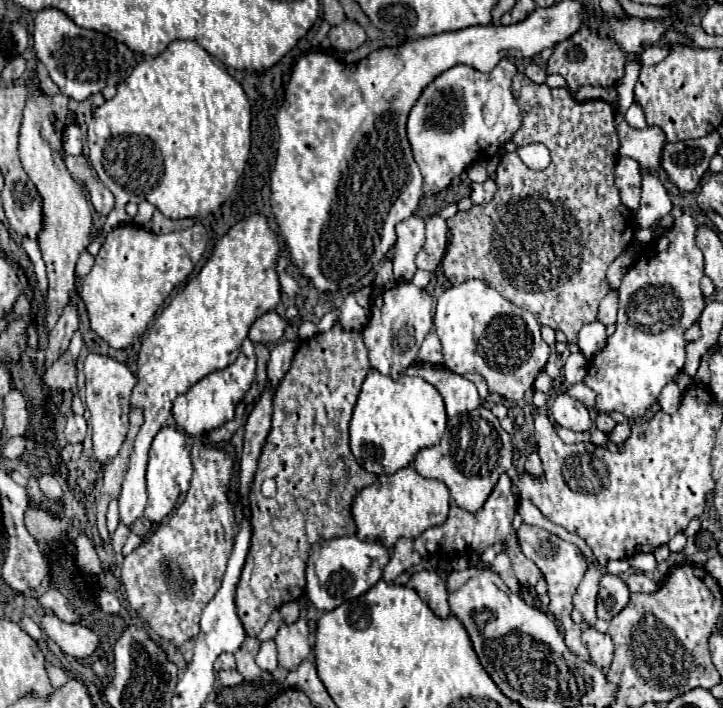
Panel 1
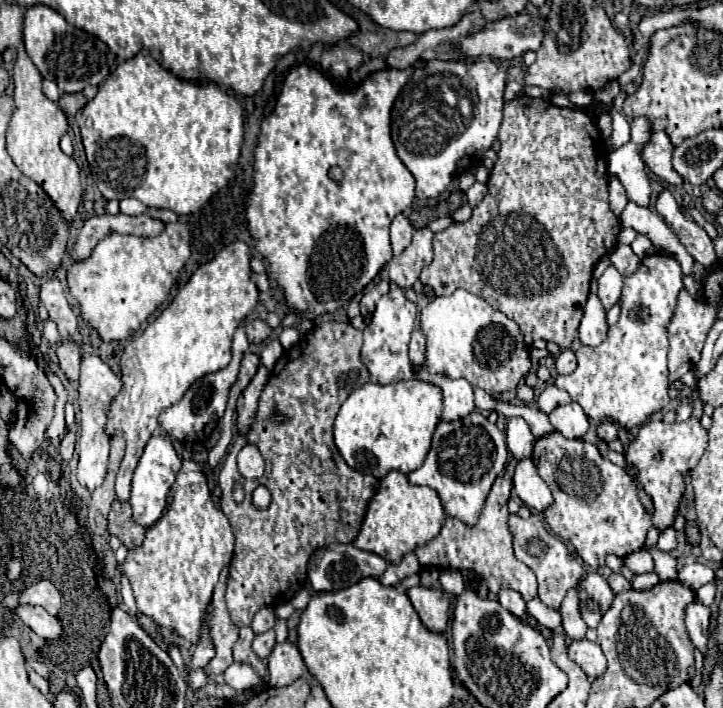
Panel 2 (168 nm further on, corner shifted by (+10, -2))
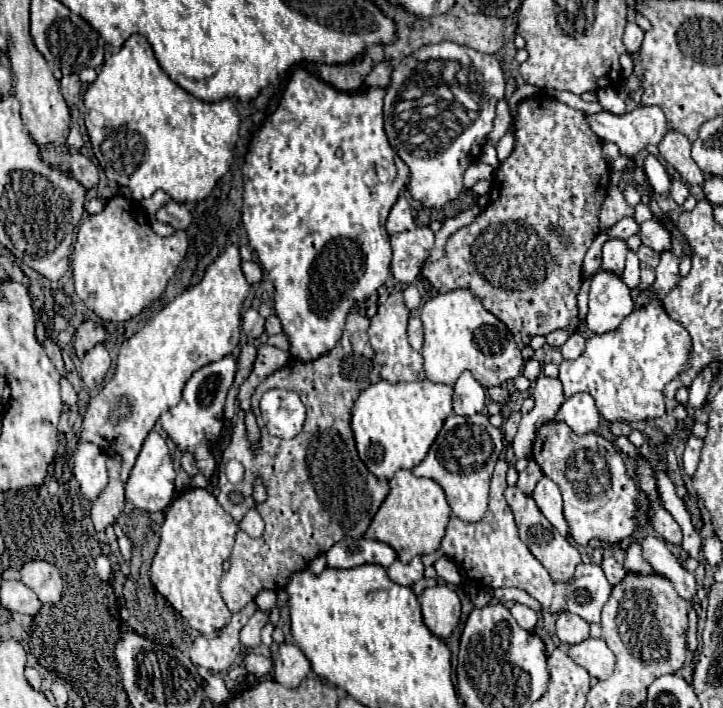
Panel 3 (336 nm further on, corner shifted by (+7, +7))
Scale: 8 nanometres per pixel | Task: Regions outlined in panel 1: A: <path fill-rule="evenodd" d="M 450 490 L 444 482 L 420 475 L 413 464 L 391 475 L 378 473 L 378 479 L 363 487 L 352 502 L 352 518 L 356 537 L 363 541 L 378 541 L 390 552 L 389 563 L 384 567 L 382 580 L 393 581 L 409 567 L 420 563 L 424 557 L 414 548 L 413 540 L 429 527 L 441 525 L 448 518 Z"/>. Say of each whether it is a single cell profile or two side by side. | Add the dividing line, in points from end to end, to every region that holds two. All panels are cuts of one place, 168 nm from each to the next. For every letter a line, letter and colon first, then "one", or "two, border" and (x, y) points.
A: two, border (413, 539), (400, 537), (393, 544), (391, 550)

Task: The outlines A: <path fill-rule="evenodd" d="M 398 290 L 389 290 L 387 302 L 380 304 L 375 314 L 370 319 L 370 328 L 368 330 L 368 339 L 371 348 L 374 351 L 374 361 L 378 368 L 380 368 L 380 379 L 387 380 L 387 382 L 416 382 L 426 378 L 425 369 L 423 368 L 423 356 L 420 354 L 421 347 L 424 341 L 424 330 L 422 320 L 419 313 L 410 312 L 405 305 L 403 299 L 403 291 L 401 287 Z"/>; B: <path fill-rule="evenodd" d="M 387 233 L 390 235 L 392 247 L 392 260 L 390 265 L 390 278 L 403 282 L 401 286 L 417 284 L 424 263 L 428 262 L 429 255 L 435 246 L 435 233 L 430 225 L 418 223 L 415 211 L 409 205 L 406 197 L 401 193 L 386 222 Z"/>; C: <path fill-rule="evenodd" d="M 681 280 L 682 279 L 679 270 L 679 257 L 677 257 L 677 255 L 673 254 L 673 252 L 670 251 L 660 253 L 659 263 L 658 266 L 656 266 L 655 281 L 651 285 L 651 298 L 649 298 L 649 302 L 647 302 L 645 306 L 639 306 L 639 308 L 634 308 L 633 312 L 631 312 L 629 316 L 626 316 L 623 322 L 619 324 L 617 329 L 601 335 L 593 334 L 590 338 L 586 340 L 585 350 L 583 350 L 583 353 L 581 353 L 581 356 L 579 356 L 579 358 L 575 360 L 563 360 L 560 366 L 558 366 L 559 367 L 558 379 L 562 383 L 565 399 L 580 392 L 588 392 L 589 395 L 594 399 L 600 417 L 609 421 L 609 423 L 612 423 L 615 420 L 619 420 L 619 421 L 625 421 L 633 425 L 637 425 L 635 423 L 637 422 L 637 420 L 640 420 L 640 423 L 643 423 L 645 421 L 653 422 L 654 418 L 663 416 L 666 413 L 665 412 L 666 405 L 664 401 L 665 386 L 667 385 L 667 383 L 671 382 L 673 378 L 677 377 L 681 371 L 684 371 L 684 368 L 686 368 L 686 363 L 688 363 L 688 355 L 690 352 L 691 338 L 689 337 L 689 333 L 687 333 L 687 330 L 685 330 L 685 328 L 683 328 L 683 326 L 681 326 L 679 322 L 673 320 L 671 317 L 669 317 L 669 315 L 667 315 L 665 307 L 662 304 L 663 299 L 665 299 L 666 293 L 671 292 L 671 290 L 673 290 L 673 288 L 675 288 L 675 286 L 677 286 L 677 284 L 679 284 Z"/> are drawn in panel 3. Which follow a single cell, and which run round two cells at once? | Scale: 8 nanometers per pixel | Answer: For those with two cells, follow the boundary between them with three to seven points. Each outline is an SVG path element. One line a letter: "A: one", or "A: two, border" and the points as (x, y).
A: two, border (411, 312), (407, 322), (407, 341), (419, 352)
B: two, border (418, 223), (412, 229), (390, 235)
C: one

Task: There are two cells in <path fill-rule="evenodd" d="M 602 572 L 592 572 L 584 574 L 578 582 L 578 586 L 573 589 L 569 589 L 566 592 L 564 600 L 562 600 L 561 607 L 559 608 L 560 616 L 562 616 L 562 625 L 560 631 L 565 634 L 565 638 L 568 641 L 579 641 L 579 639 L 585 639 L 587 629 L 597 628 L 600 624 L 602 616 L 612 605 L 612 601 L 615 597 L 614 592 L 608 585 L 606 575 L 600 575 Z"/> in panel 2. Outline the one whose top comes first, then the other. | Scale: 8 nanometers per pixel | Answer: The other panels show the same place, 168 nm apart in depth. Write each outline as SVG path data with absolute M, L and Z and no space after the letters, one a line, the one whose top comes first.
M602 572L584 574L575 588L579 600L579 611L588 628L597 628L602 616L612 605L614 592Z
M575 588L566 592L564 600L562 600L559 608L560 616L562 616L562 625L560 631L565 634L568 641L579 641L585 639L587 629L586 622L582 620L579 611L579 600Z

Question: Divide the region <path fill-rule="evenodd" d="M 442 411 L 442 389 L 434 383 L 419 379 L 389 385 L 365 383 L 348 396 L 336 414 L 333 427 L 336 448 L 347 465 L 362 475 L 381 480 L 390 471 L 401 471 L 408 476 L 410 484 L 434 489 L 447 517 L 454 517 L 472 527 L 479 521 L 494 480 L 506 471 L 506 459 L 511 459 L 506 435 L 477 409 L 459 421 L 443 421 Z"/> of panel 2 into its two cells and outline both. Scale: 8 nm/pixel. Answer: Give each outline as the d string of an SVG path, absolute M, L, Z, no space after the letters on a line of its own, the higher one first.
M419 379L389 385L365 383L348 396L336 414L336 448L347 465L362 475L381 480L395 470L408 476L424 464L442 411L442 389L434 383Z
M479 410L459 421L438 423L424 464L408 474L410 484L427 486L438 493L447 517L474 526L498 474L504 473L506 459L511 459L505 432L488 421Z

